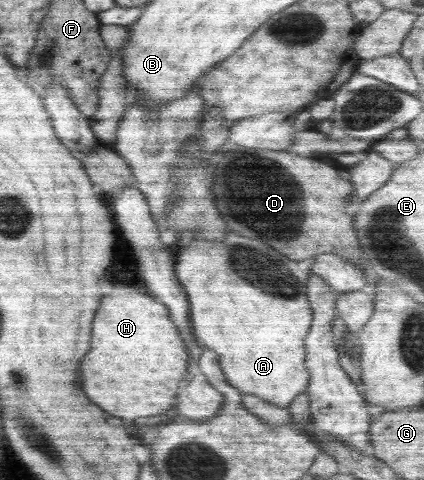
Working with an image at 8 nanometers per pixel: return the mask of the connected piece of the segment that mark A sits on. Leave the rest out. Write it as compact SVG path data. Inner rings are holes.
M232 231L220 243L194 239L176 257L176 275L188 299L194 335L204 343L204 347L219 355L225 378L240 393L258 396L287 409L298 394L306 392L310 372L304 369L305 337L313 318L306 291L313 264L313 259L290 261L266 246L262 239L246 239Z

